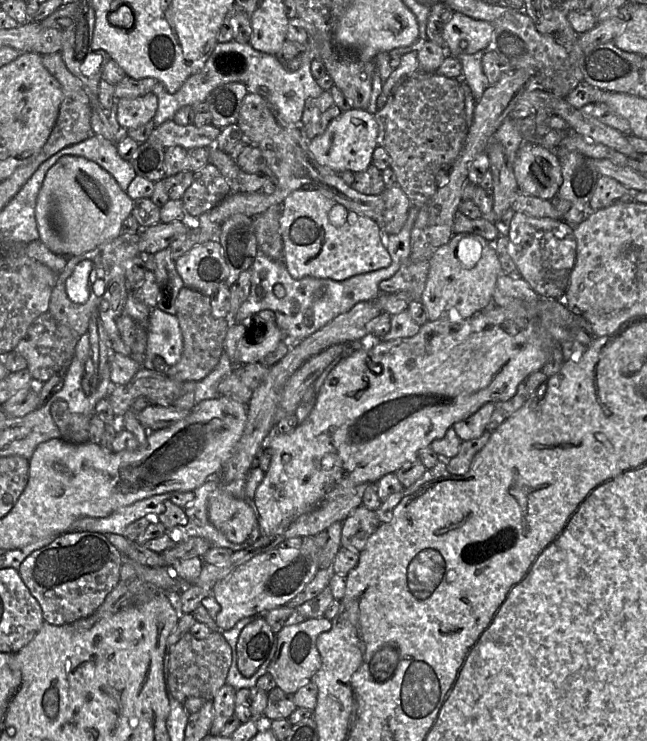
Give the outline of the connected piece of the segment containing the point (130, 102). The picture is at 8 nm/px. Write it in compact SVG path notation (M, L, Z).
M153 92L135 98L117 99L117 120L126 128L136 128L152 120L158 108L158 98Z

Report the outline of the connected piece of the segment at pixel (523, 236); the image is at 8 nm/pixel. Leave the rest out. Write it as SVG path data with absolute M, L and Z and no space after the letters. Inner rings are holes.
M516 212L509 232L510 253L521 277L540 296L564 299L576 261L577 243L573 228L563 220L535 218Z

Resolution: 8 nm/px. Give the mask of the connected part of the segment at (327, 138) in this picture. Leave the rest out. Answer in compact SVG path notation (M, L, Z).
M350 109L342 112L338 117L331 120L326 130L320 136L308 142L308 152L316 161L336 173L351 171L353 173L363 172L372 164L372 155L377 145L378 125L374 115L364 109Z

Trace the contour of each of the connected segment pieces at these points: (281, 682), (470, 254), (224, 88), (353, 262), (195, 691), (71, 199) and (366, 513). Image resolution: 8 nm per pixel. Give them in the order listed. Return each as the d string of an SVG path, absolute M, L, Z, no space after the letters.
M325 617L313 618L283 628L275 634L276 650L267 669L276 682L276 686L286 693L294 694L299 688L311 681L311 677L321 666L321 657L317 648L317 638L322 632L331 629L331 620Z
M455 234L441 246L429 260L429 271L420 302L424 305L428 321L455 314L471 318L491 302L498 276L502 272L493 242L475 234Z
M241 82L226 83L214 89L206 99L212 115L212 125L223 129L236 124L242 100L248 93L248 87Z
M298 189L290 193L283 202L280 232L284 264L294 279L311 276L344 281L391 264L379 225L371 218L339 204L326 191Z
M221 631L212 632L207 638L197 639L189 632L169 647L168 689L173 698L184 703L190 697L213 700L226 683L231 666L232 651Z
M62 156L47 171L37 196L35 219L39 240L57 255L82 255L121 234L122 223L132 213L133 203L97 163L80 156Z
M359 506L342 522L341 547L362 551L380 524L375 511Z

